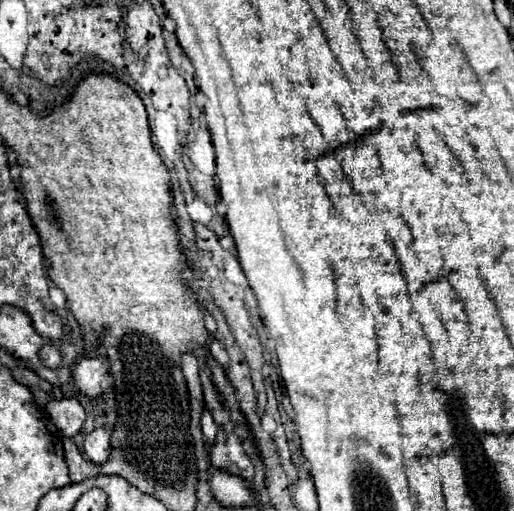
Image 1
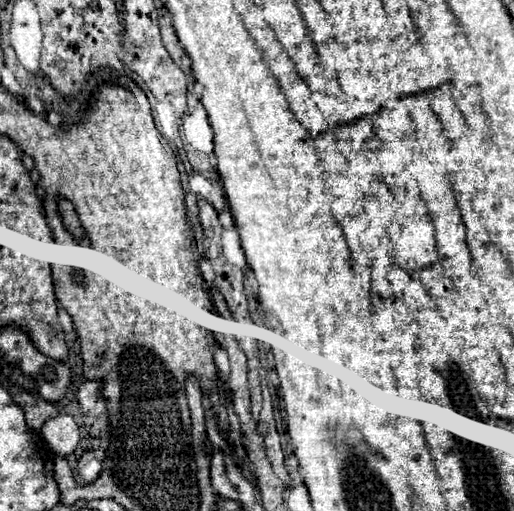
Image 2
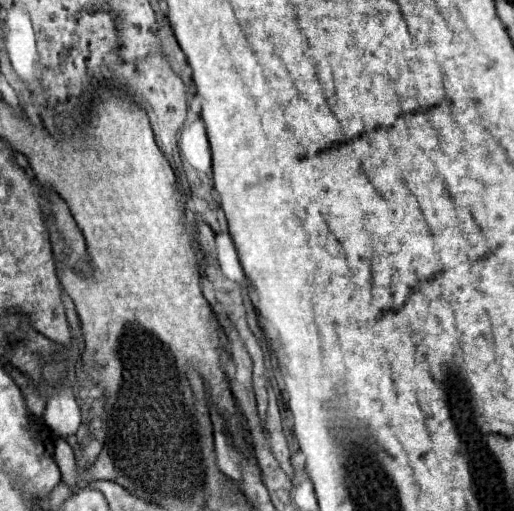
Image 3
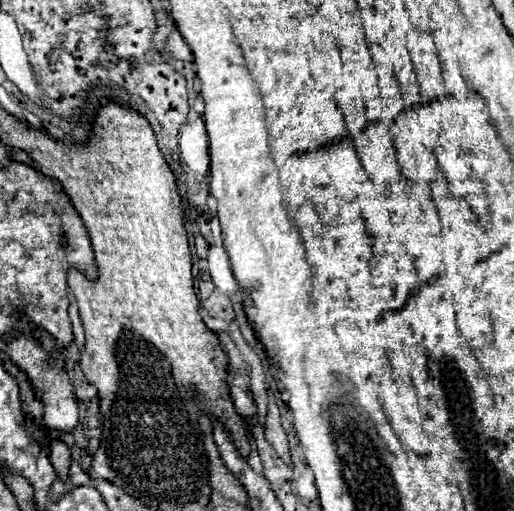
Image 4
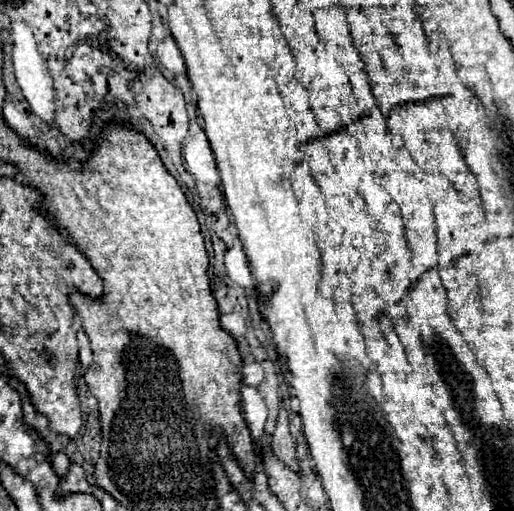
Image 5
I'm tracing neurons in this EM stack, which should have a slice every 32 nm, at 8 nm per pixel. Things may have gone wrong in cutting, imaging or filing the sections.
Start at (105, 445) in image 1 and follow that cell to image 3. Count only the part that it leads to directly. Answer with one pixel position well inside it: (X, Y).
(92, 448)

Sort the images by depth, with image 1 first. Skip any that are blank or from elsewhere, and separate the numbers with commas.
1, 2, 3, 4, 5

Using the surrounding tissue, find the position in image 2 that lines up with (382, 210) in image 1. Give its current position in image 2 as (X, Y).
(376, 189)

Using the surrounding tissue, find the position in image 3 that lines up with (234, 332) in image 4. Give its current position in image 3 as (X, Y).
(239, 319)

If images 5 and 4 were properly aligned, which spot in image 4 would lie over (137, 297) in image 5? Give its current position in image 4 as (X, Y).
(129, 292)

